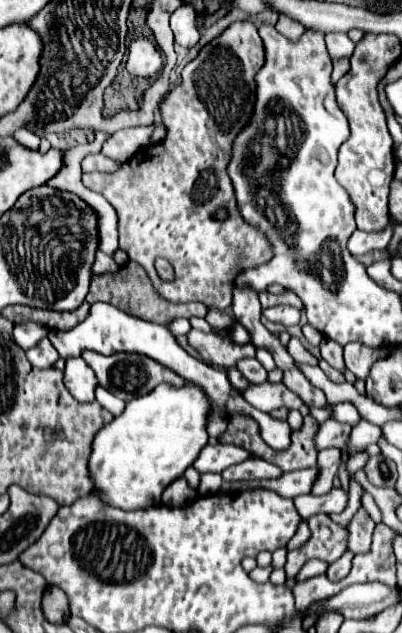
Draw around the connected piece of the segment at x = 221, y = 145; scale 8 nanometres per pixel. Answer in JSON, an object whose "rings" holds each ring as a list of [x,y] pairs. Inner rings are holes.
{"rings":[[[236,21],[236,23],[232,23],[222,35],[218,35],[218,37],[212,39],[208,45],[204,45],[204,47],[200,49],[198,57],[192,59],[192,61],[182,69],[182,83],[180,83],[174,91],[170,91],[168,99],[166,99],[164,105],[162,105],[162,121],[164,121],[164,125],[166,125],[166,137],[164,137],[164,141],[154,143],[154,145],[150,145],[150,147],[138,151],[138,153],[136,153],[132,159],[128,159],[116,173],[84,173],[84,175],[82,175],[82,183],[84,183],[88,189],[92,189],[92,191],[104,195],[106,201],[116,209],[116,213],[118,213],[120,249],[126,251],[132,261],[140,263],[140,265],[148,271],[148,275],[150,275],[154,287],[156,287],[156,289],[160,291],[160,295],[162,295],[164,299],[168,299],[168,301],[174,301],[174,303],[200,301],[200,303],[204,303],[208,309],[222,309],[222,311],[224,311],[226,307],[232,305],[232,299],[230,299],[230,283],[232,283],[232,277],[234,277],[238,271],[246,271],[246,269],[258,267],[258,265],[262,265],[262,263],[268,263],[268,259],[272,257],[272,245],[268,243],[268,239],[264,237],[264,233],[258,231],[254,225],[250,225],[250,223],[246,223],[246,221],[242,219],[242,215],[240,215],[240,211],[238,211],[238,205],[236,205],[232,181],[230,181],[230,177],[228,177],[228,173],[226,173],[228,161],[232,159],[232,145],[234,145],[234,139],[236,139],[238,133],[250,123],[250,117],[252,117],[252,111],[254,111],[254,103],[256,103],[256,81],[254,81],[254,75],[258,73],[258,69],[260,69],[262,65],[264,65],[264,45],[262,45],[262,39],[260,39],[260,35],[258,35],[256,25],[254,25],[252,21]],[[208,109],[218,109],[218,123],[216,123],[214,115],[212,115]],[[218,207],[226,207],[226,209],[228,209],[228,219],[222,221],[222,223],[212,219],[212,213],[214,213]],[[156,257],[164,257],[164,259],[174,267],[174,273],[176,273],[176,279],[174,279],[174,281],[170,281],[170,283],[168,283],[168,281],[160,281],[158,273],[154,271],[154,259],[156,259]]]}

